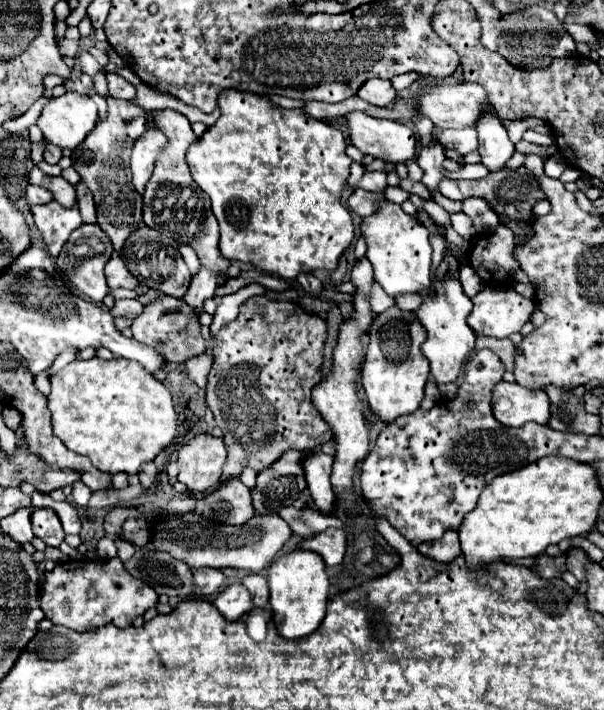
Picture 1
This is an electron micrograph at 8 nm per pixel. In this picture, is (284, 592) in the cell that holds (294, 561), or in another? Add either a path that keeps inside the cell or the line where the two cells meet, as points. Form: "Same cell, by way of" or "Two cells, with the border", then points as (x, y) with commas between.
Same cell, by way of (284, 589)

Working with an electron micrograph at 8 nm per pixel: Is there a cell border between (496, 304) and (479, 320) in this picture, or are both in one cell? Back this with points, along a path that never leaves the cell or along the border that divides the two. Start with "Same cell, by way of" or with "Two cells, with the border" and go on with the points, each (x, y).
Same cell, by way of (484, 309)

